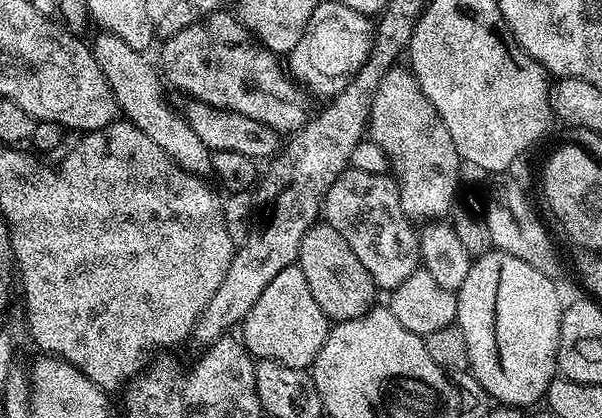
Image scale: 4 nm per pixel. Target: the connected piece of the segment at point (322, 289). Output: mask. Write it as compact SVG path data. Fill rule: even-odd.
M319 221L310 226L308 233L304 233L304 241L300 241L296 265L304 273L316 305L320 305L327 319L334 323L352 321L352 317L360 317L375 306L376 288L368 269L360 265L360 257L352 253L348 241L344 241L332 225Z

